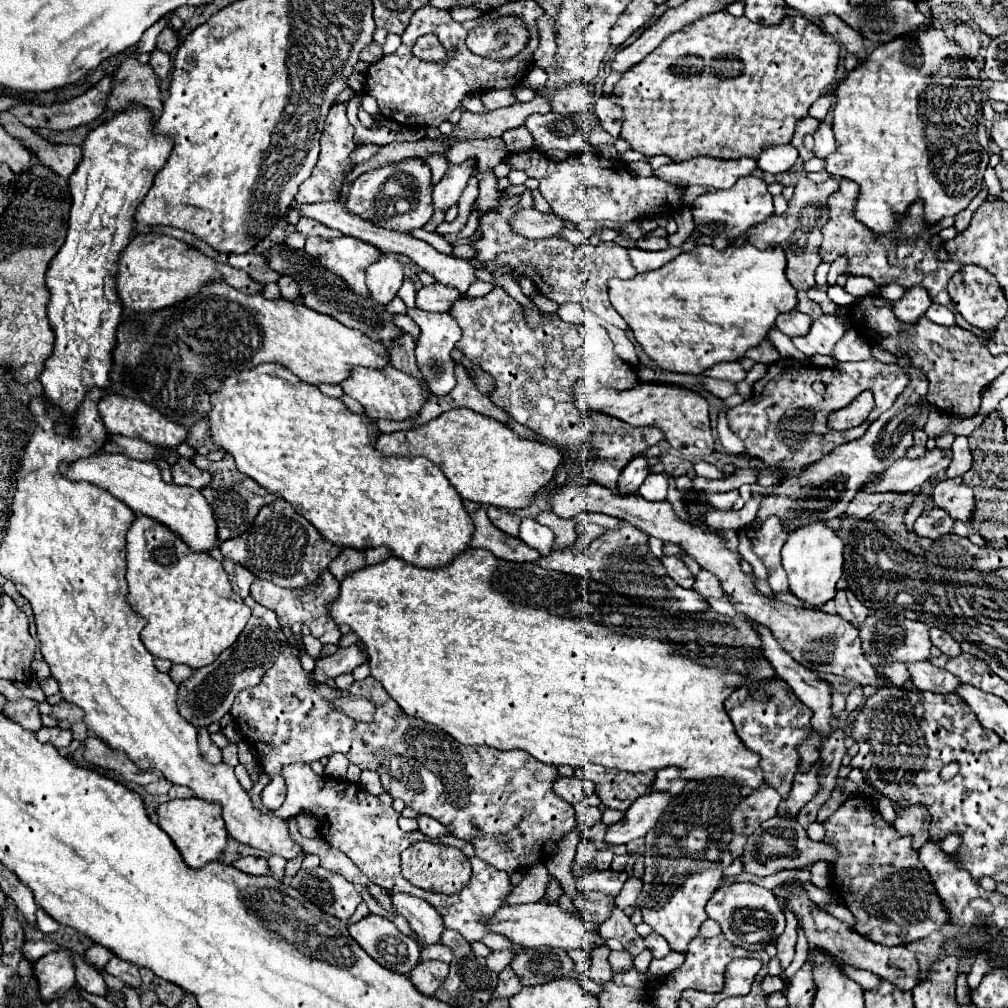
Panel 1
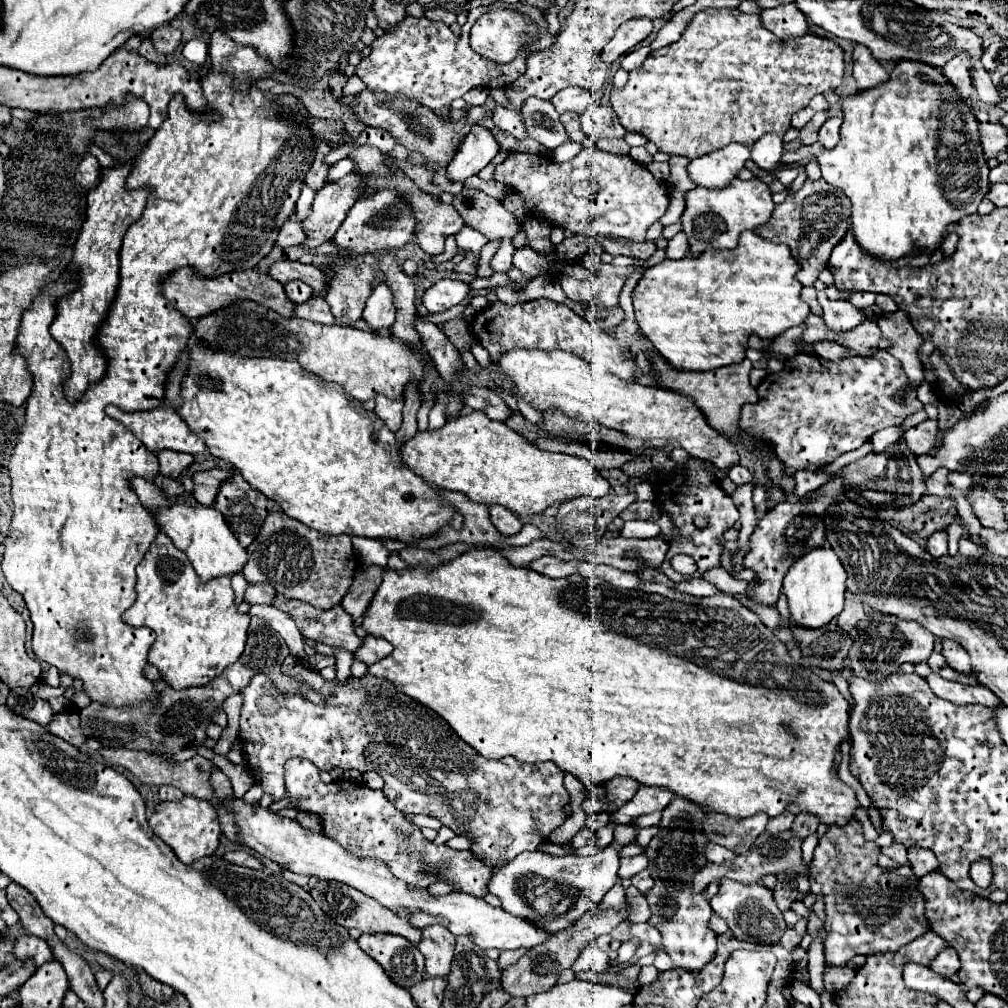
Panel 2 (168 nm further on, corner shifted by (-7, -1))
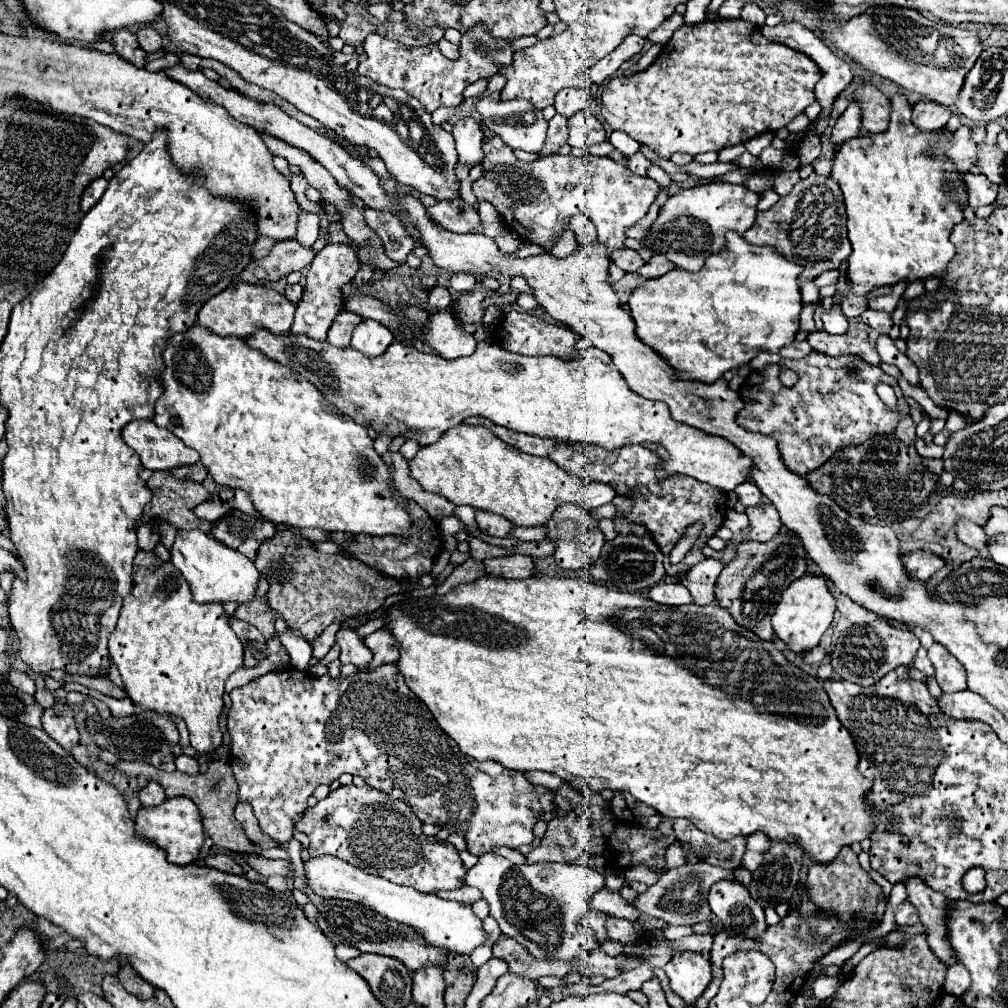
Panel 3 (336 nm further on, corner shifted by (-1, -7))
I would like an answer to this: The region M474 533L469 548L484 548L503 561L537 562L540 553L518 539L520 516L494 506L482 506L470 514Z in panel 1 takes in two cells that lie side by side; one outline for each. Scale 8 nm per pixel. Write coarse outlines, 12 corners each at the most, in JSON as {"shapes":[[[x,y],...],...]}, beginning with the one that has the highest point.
{"shapes":[[[470,514],[469,548],[484,548],[503,561],[537,562],[540,553],[506,535],[487,515]],[[487,506],[490,522],[500,531],[518,535],[520,516],[512,511]]]}

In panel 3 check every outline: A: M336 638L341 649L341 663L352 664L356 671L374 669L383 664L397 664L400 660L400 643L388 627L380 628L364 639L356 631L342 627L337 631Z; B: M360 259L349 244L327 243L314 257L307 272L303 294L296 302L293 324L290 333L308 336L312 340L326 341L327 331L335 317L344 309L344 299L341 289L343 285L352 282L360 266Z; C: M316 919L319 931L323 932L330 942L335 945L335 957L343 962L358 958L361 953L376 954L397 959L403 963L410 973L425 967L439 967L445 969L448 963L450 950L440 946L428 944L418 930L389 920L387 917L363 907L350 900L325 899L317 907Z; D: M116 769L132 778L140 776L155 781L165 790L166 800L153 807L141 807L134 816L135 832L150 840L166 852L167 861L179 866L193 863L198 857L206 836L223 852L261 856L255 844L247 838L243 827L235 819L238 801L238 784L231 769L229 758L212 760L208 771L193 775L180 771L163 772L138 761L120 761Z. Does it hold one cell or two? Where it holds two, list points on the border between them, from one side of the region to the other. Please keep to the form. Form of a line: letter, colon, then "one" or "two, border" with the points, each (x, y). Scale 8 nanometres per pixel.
A: two, border (364, 639), (364, 644), (372, 653), (372, 658), (367, 667)
B: one
C: two, border (335, 945), (342, 943), (355, 947), (362, 952)
D: two, border (168, 797), (188, 797), (198, 809), (202, 828), (207, 835)

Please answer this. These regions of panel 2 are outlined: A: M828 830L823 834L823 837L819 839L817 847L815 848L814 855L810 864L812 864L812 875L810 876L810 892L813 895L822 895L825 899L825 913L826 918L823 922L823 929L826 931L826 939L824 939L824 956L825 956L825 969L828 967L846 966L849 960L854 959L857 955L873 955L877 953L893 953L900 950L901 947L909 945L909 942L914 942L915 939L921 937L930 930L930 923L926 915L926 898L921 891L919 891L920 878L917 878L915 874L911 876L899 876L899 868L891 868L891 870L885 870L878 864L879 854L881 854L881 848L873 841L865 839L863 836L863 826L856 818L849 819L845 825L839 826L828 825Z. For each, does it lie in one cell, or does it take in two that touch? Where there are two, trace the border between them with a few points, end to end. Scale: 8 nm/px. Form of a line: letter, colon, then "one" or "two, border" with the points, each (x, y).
A: one

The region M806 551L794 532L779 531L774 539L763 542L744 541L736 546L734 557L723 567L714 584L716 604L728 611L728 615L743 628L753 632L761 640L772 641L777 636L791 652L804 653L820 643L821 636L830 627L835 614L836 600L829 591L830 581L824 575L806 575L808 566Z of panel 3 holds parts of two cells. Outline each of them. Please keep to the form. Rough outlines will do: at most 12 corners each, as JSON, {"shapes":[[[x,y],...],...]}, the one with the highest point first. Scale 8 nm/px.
{"shapes":[[[794,532],[744,541],[714,584],[716,604],[761,640],[803,575]],[[803,575],[771,617],[791,652],[820,643],[836,600],[824,575]]]}

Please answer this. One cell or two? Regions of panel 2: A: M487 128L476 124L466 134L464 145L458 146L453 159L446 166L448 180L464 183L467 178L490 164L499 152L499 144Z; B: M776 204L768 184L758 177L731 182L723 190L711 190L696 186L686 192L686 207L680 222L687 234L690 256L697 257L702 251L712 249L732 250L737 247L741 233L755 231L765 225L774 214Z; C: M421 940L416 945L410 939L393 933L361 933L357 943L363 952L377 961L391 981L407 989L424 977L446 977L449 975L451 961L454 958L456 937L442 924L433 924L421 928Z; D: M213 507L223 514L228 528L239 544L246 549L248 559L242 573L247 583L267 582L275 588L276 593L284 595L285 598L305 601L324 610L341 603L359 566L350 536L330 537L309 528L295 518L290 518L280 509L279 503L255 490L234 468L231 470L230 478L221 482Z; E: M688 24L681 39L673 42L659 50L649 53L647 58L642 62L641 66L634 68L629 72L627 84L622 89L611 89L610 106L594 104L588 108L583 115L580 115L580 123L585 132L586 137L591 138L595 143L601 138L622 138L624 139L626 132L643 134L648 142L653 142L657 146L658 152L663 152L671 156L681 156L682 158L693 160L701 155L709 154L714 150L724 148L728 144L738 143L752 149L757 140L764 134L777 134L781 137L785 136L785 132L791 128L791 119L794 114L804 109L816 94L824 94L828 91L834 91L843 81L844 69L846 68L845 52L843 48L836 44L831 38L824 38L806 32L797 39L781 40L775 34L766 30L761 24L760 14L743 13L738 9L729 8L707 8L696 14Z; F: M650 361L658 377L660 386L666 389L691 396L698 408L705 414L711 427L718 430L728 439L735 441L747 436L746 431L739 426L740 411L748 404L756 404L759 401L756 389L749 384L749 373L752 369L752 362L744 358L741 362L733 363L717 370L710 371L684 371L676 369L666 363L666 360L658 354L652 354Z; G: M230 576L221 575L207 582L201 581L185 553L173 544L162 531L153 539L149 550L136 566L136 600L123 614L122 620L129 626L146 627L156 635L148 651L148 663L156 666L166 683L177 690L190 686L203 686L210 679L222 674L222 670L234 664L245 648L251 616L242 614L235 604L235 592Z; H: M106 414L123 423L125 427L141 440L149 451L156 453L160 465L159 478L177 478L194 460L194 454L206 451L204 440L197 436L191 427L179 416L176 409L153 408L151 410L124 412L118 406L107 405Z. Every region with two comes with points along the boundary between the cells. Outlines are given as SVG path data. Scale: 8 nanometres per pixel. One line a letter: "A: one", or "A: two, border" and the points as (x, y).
A: one
B: one
C: two, border (416, 945), (424, 957), (426, 976)
D: two, border (280, 510), (271, 511), (264, 518), (259, 531), (246, 546), (246, 549)
E: two, border (610, 106), (618, 119), (626, 131)
F: one
G: one
H: two, border (156, 453), (160, 449), (167, 448), (192, 454)

